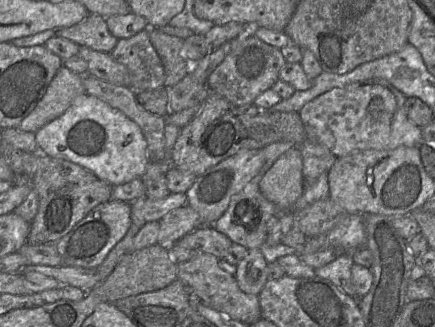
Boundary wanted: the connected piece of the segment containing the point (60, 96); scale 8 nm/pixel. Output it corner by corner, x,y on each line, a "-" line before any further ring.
64,65
59,68
44,96
34,110
18,126
24,132
35,133
41,127
61,116
80,95
86,93
83,75

